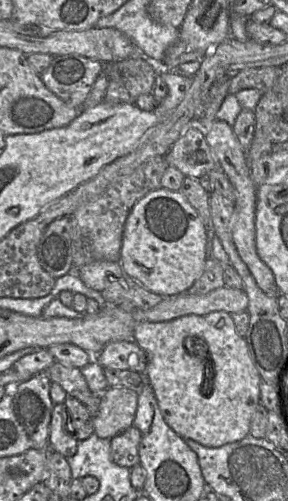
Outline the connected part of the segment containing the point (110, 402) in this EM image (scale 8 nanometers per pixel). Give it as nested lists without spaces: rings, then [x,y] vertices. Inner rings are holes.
[[[113,386],[100,395],[97,414],[92,418],[93,433],[111,439],[133,425],[137,409],[138,392],[134,389]]]

